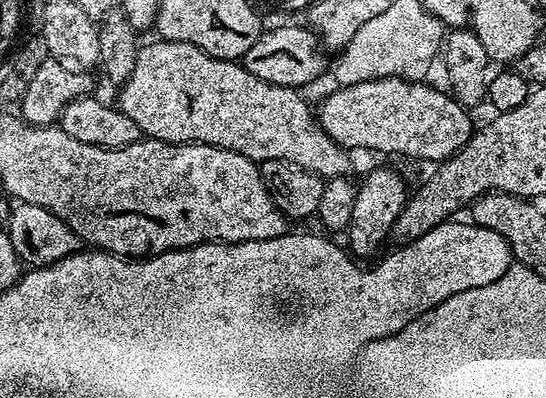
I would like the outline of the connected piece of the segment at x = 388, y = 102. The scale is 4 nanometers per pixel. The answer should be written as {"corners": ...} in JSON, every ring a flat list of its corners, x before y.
{"corners":[[383,77,333,88,333,93,318,107,322,131,349,151,373,149,376,153,401,153,431,163,450,159,472,138,474,124,468,118,469,110,455,97,424,84,428,83]]}

